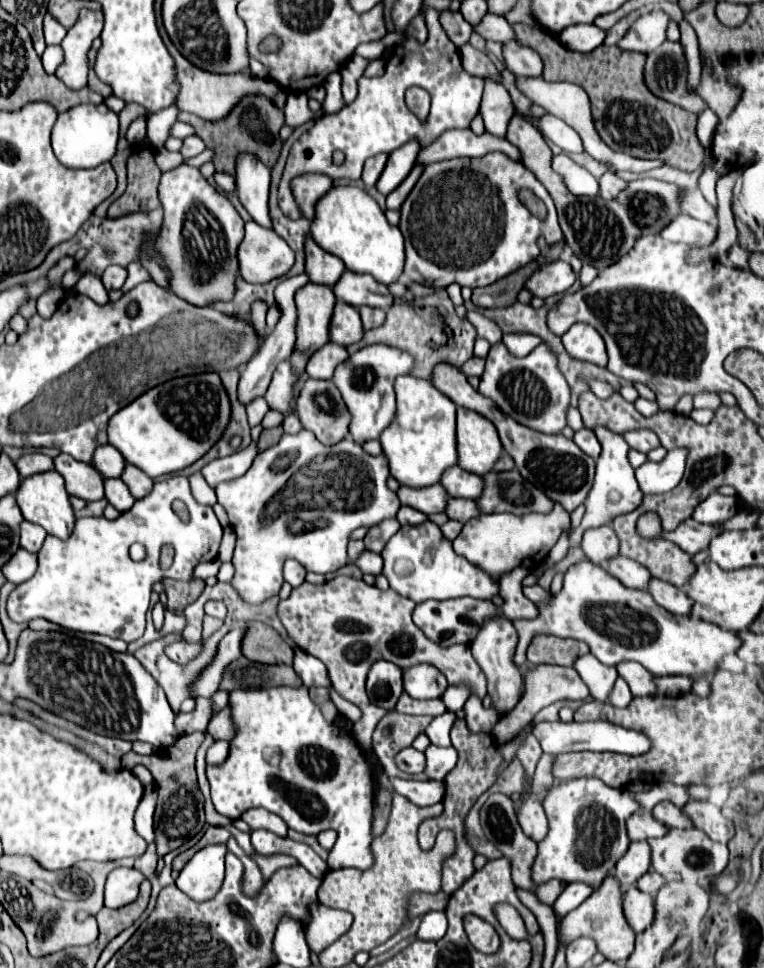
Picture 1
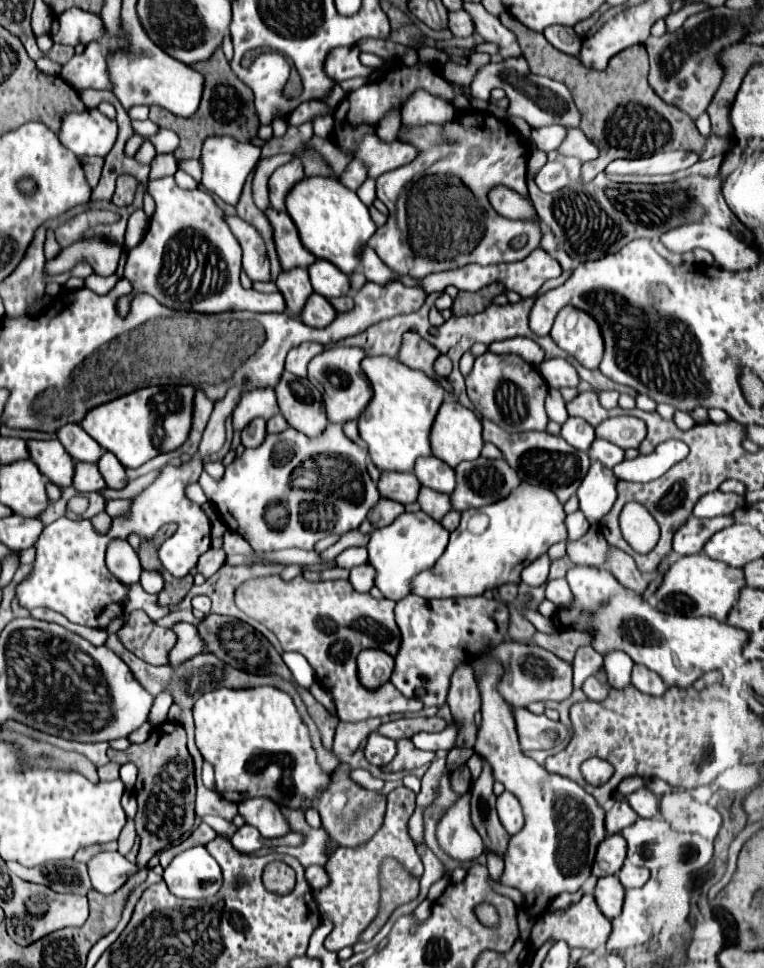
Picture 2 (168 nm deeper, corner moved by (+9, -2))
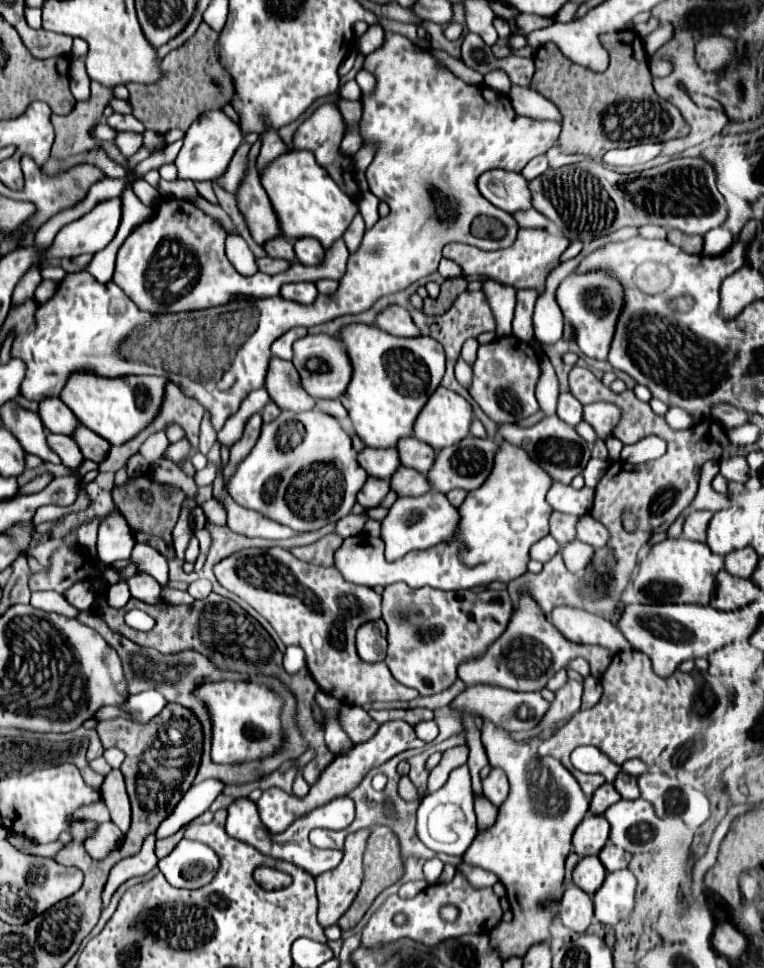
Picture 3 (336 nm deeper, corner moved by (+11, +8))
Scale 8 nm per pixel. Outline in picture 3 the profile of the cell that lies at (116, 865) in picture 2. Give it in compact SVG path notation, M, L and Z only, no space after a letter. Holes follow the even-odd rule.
M107 821L97 827L97 833L93 839L85 841L85 849L93 859L103 859L109 851L117 849L121 839L123 839L123 833L117 829L117 825L113 825L113 821Z

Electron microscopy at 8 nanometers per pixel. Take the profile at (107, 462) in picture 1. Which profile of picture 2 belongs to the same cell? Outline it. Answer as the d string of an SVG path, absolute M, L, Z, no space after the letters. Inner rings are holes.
M65 425L59 429L57 439L65 447L65 451L75 459L83 463L97 463L99 455L103 455L103 447L87 435L81 425Z

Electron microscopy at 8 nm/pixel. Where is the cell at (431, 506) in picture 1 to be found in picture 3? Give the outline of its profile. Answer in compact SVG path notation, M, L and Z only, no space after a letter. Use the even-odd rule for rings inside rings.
M363 447L359 451L357 459L371 477L379 477L379 479L389 479L397 471L397 467L401 465L397 449L369 449L369 447Z

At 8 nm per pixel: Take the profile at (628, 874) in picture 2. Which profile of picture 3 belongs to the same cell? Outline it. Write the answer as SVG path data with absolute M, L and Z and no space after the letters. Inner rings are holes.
M605 845L605 849L601 849L597 857L607 871L617 871L617 869L627 869L631 853L625 853L623 849L617 849L615 845Z

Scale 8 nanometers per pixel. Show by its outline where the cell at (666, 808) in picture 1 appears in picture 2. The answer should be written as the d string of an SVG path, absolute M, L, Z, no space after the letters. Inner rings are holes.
M639 789L627 797L627 803L635 809L639 817L657 817L659 815L659 797L647 789Z

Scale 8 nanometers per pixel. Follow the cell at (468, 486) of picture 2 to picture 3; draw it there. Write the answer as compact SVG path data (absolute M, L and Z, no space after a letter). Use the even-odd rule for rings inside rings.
M465 437L461 439L457 445L451 445L447 449L439 449L437 455L435 455L435 463L433 463L433 469L429 469L429 483L431 483L431 489L435 491L441 491L441 493L447 493L451 489L477 489L485 483L485 479L489 477L491 473L491 467L493 467L493 457L495 457L495 451L497 451L497 443L491 441L491 439L477 439L477 437Z

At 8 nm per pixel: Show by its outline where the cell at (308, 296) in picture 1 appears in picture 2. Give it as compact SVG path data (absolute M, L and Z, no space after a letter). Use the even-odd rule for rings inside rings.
M291 269L291 271L281 271L281 275L277 277L277 287L281 291L281 295L285 297L287 303L287 313L295 319L299 319L307 299L313 293L311 281L309 281L309 273L305 269Z

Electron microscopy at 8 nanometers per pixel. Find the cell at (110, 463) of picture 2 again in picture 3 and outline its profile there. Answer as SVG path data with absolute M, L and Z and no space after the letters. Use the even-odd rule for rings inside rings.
M79 425L79 427L77 427L77 433L73 433L73 441L75 441L77 447L81 449L83 457L85 457L85 459L91 459L91 461L95 461L95 463L101 463L101 461L105 459L107 451L109 451L109 447L111 447L103 437L99 437L97 433L89 431L89 429L83 427L83 425Z

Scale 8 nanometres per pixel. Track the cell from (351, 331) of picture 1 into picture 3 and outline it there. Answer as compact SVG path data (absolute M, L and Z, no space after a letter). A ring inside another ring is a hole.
M289 283L289 285L281 285L281 297L307 305L315 301L317 289L315 283Z

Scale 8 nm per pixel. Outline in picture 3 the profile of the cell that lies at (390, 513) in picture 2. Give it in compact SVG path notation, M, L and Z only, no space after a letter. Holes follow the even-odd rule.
M369 477L369 481L365 481L365 485L361 487L361 493L357 493L357 501L361 507L377 507L387 493L389 493L389 481Z

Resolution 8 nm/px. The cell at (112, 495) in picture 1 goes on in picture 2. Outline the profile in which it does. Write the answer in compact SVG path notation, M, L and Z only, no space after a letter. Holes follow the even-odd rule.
M75 463L75 477L73 477L73 487L81 493L101 493L103 489L107 489L103 475L99 473L97 465L91 463Z

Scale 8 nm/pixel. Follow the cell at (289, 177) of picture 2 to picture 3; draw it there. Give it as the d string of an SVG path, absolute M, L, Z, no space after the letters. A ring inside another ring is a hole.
M267 127L261 133L261 153L257 159L257 169L261 171L271 159L275 159L277 155L283 155L287 151L285 143L281 141L281 137L277 135L277 131L273 127Z

